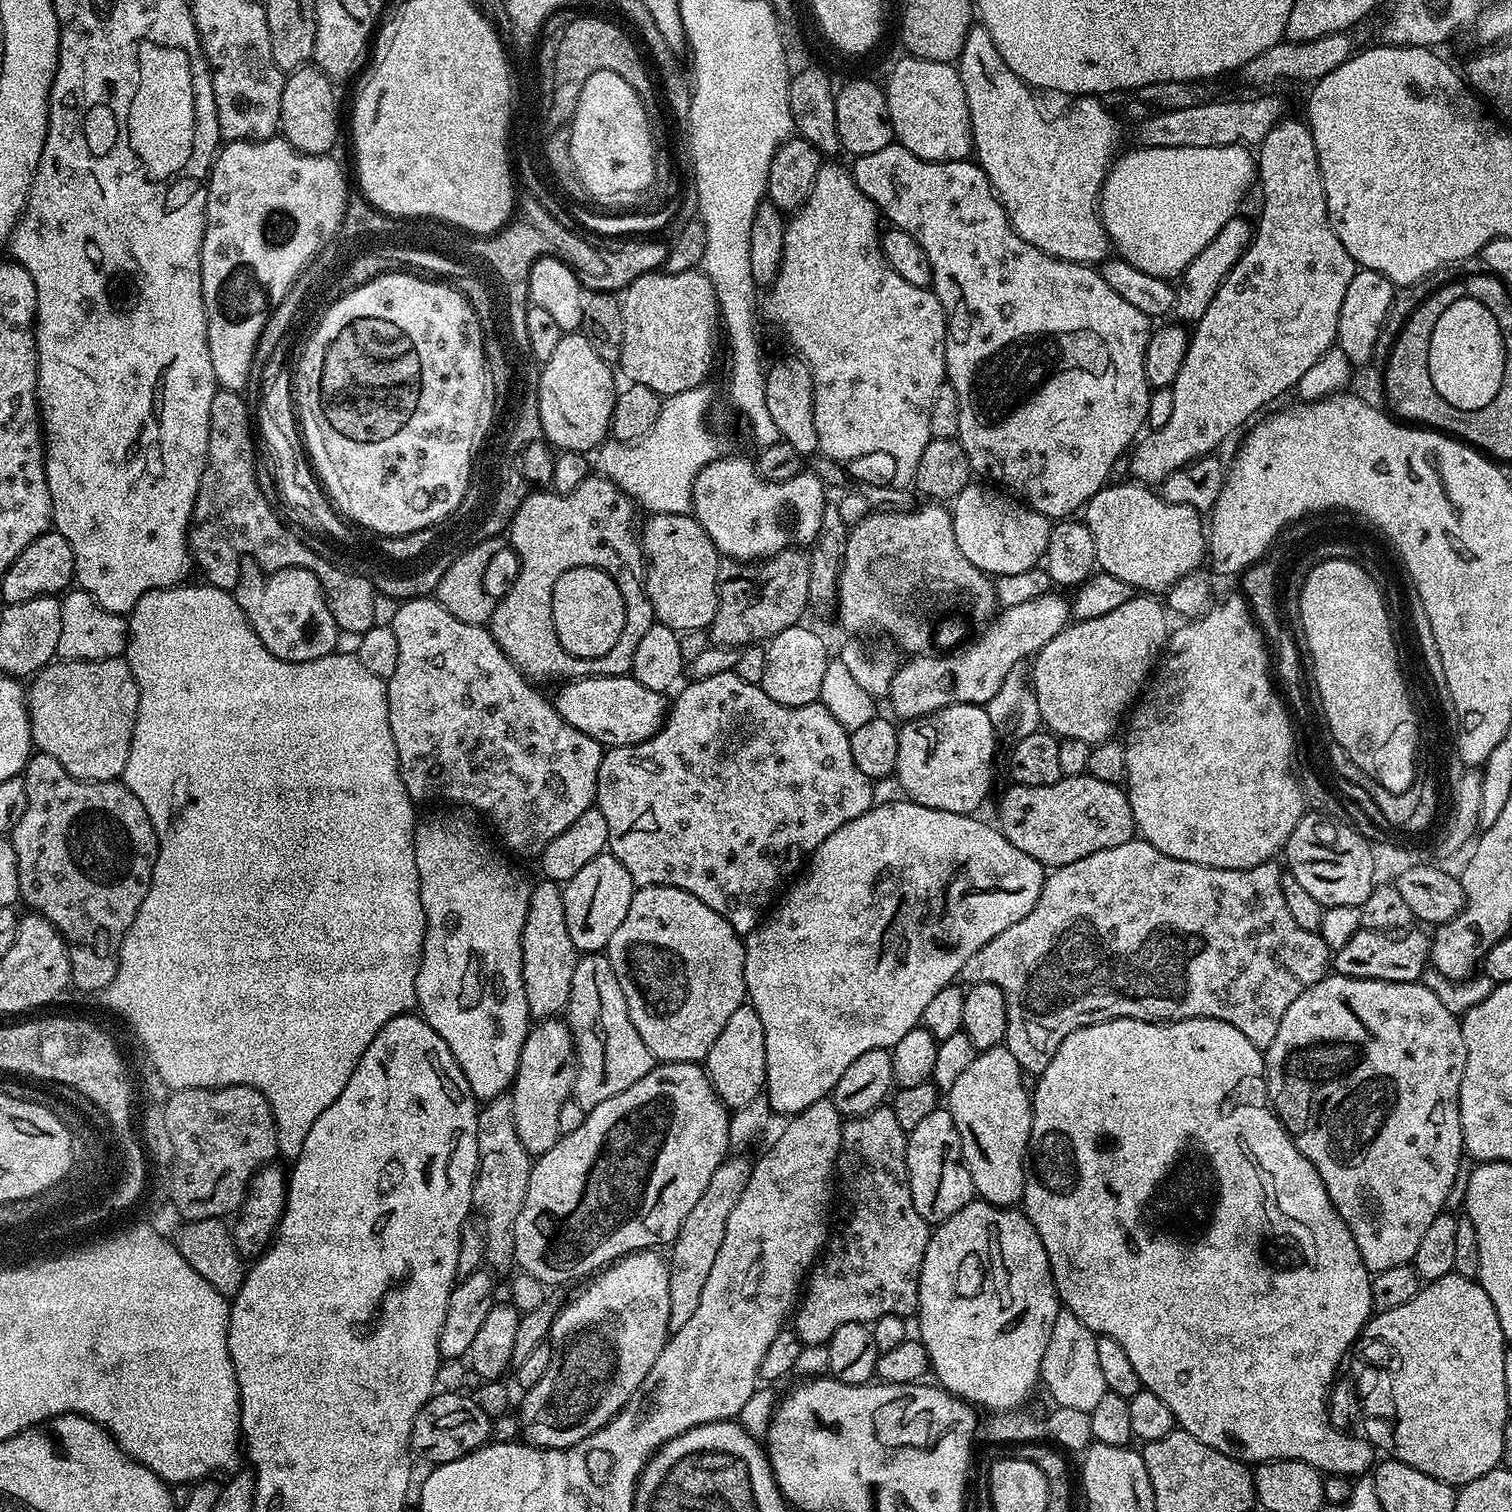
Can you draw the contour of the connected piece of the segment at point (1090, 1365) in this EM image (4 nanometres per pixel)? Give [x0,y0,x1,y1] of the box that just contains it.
[1040,1311,1106,1412]

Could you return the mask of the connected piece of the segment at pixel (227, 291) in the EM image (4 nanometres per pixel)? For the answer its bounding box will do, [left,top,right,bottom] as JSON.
[200,134,350,393]

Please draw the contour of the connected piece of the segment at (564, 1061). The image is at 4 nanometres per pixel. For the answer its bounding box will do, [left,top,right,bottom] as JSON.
[510,1018,577,1158]

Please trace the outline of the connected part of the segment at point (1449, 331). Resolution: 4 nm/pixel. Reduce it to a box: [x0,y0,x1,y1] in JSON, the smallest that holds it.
[1428,295,1504,412]

